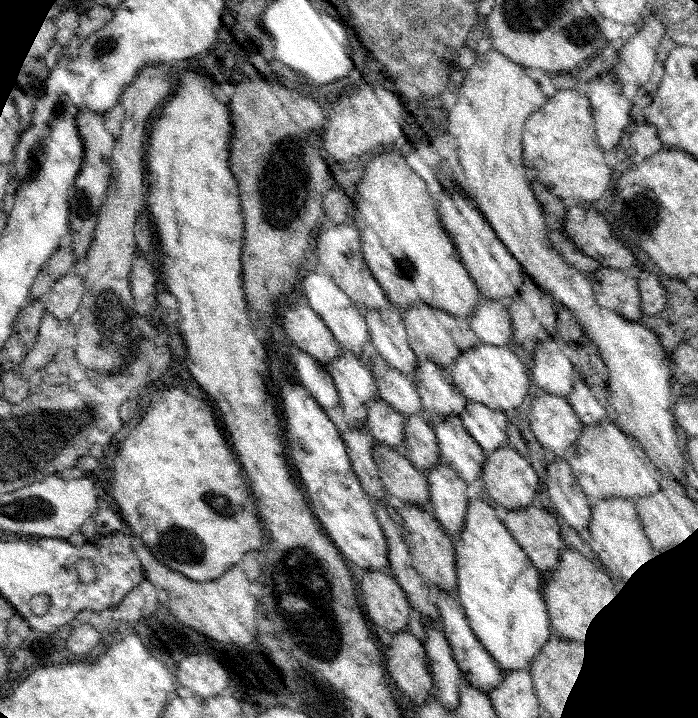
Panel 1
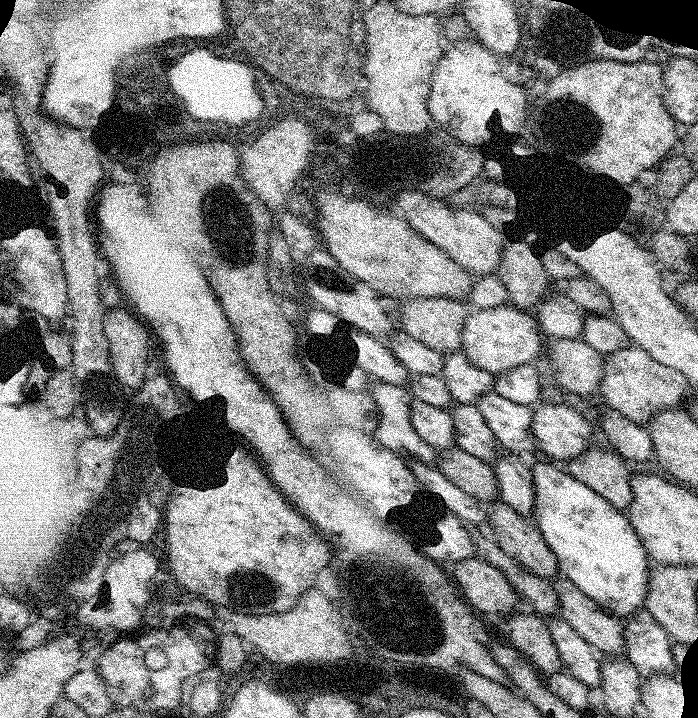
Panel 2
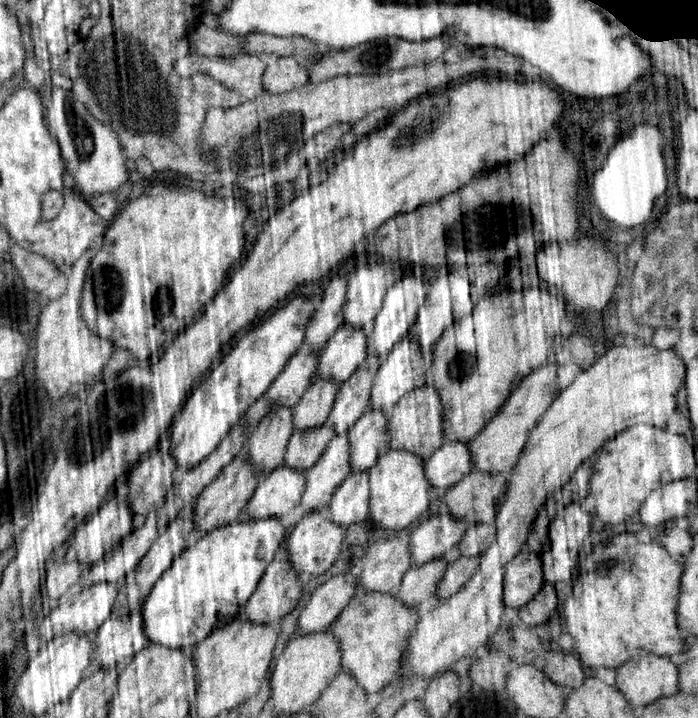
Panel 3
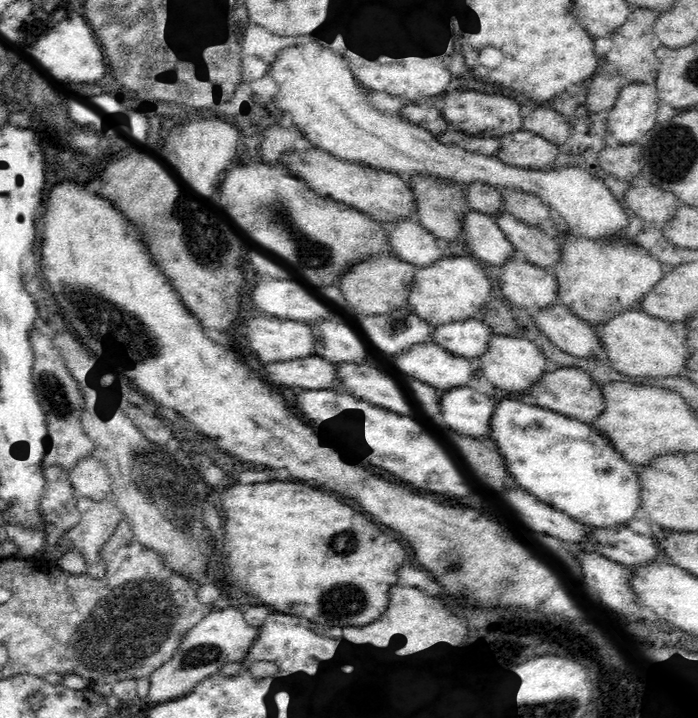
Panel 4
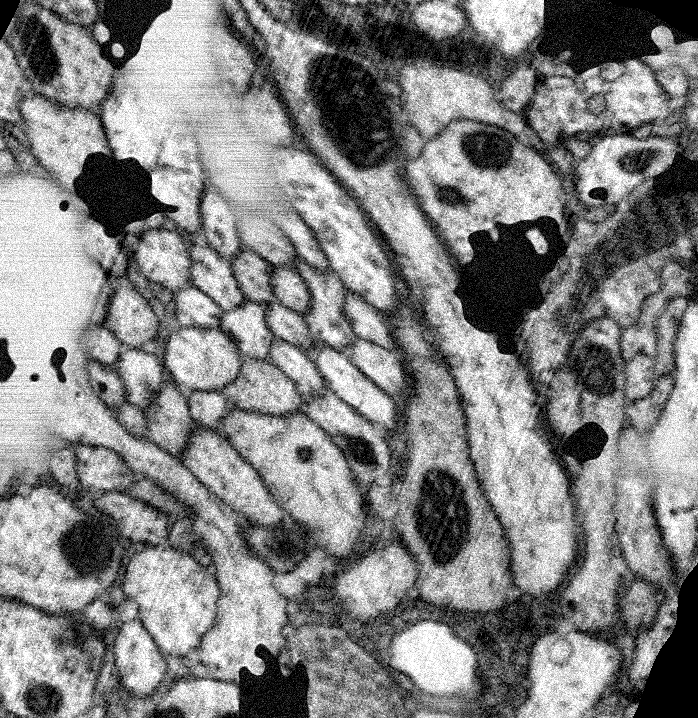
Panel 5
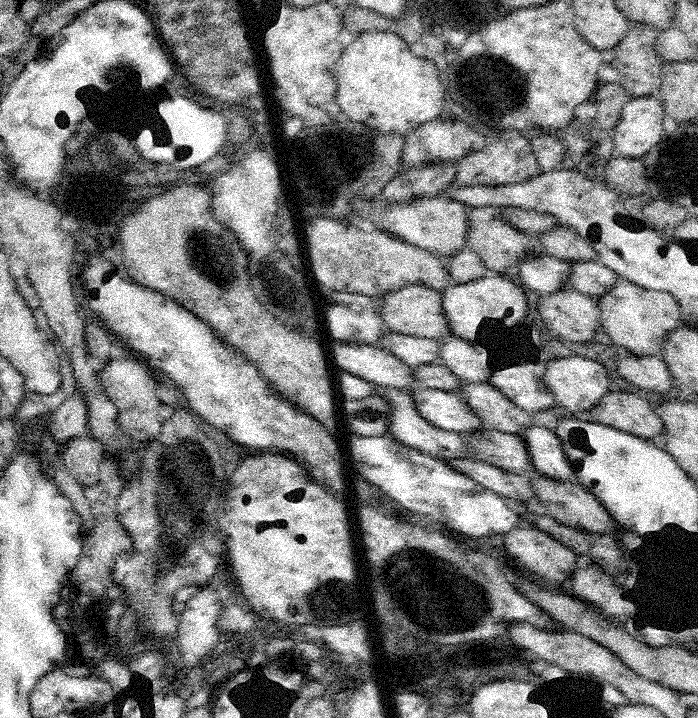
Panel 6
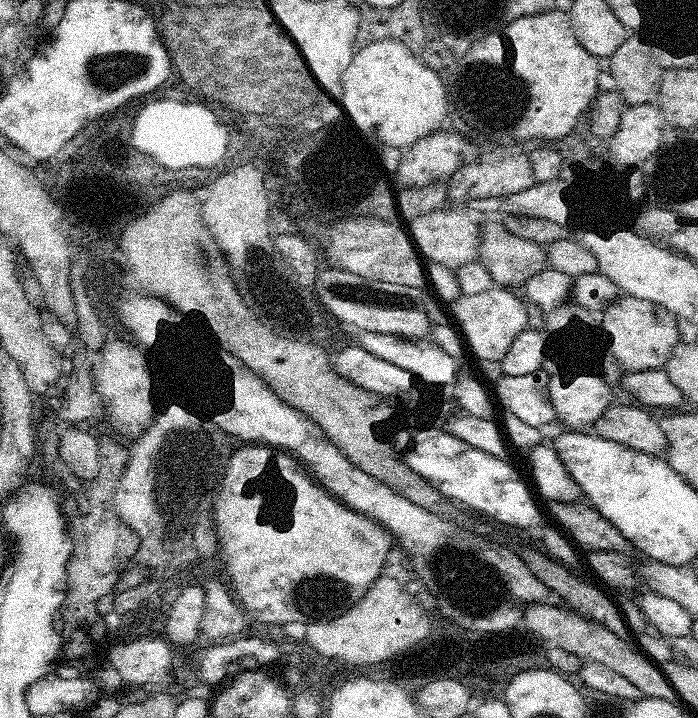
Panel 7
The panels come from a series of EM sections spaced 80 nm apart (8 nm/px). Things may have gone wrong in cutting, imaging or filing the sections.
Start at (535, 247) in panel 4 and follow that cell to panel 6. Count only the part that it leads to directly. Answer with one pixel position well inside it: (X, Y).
(595, 279)

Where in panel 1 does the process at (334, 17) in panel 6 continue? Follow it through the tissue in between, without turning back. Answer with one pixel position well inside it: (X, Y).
(497, 99)

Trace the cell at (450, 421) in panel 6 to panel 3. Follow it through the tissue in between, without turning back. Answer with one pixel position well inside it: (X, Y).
(312, 410)

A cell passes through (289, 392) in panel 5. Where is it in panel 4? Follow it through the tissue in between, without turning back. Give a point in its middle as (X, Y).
(379, 285)

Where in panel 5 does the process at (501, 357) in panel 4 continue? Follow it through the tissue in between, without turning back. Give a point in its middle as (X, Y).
(162, 257)

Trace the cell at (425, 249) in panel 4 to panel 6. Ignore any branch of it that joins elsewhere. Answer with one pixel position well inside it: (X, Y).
(464, 268)

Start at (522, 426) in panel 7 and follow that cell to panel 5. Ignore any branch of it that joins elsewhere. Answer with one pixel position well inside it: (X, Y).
(252, 271)

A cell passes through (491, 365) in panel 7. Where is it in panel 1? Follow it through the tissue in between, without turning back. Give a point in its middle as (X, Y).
(441, 398)

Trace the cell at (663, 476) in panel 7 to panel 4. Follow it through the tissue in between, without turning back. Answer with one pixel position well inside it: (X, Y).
(567, 465)

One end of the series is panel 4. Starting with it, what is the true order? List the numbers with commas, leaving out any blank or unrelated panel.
4, 3, 1, 5, 2, 6, 7

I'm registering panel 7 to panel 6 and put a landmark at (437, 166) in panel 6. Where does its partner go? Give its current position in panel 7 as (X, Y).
(439, 171)

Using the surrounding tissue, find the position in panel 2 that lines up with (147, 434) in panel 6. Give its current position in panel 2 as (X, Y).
(126, 379)

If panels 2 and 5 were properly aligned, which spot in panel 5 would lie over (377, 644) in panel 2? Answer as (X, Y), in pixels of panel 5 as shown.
(377, 74)

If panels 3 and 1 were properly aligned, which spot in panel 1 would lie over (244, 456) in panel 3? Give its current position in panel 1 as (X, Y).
(394, 495)

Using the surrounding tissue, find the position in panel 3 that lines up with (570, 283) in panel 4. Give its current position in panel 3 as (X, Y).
(385, 599)

